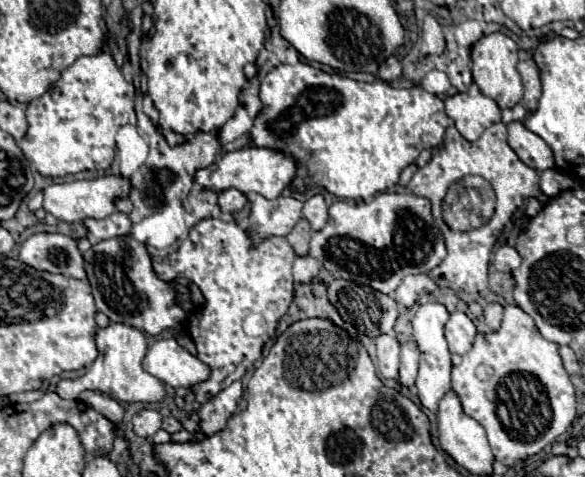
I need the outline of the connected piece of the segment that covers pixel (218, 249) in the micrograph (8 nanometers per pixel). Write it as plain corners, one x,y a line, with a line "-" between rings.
203,219
189,231
177,251
153,259
153,269
161,279
171,279
171,275
189,277
205,295
203,311
194,315
197,327
189,329
197,357
211,367
211,377
193,387
195,399
201,405
229,387
229,379
237,377
239,365
249,367
261,357
265,341
275,333
293,301
291,267
295,257
285,237
267,239
267,243
251,249
245,231
235,223

